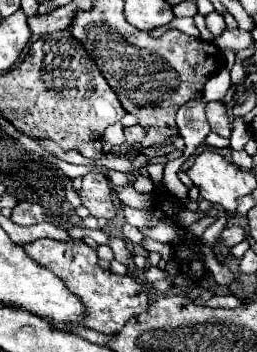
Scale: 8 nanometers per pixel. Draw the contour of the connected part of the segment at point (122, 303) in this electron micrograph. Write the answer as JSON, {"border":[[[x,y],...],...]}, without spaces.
{"border":[[[39,238],[35,242],[25,244],[23,248],[35,262],[47,266],[47,270],[59,276],[65,282],[65,286],[75,296],[79,296],[79,300],[85,304],[85,310],[89,312],[89,322],[85,322],[85,326],[91,330],[99,330],[105,334],[119,332],[127,320],[139,316],[149,306],[149,298],[139,282],[135,282],[131,276],[117,276],[109,270],[103,270],[97,264],[95,250],[91,250],[81,240],[59,242],[51,238]]]}

